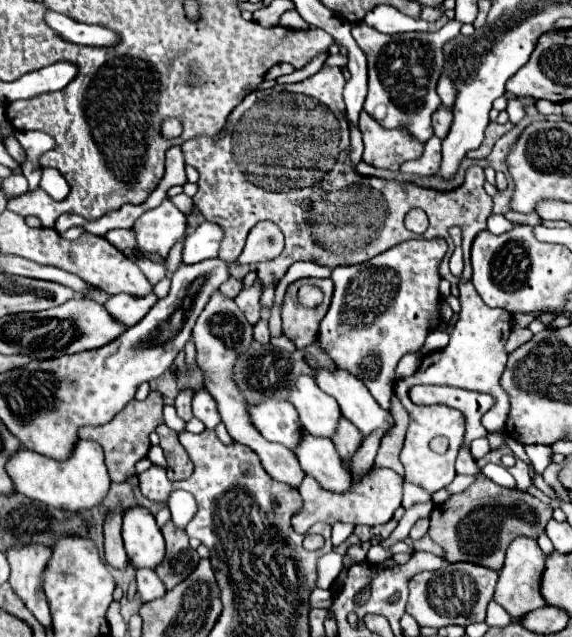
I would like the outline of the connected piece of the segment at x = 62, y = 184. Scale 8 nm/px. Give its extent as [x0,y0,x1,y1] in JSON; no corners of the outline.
[39,168,67,200]

